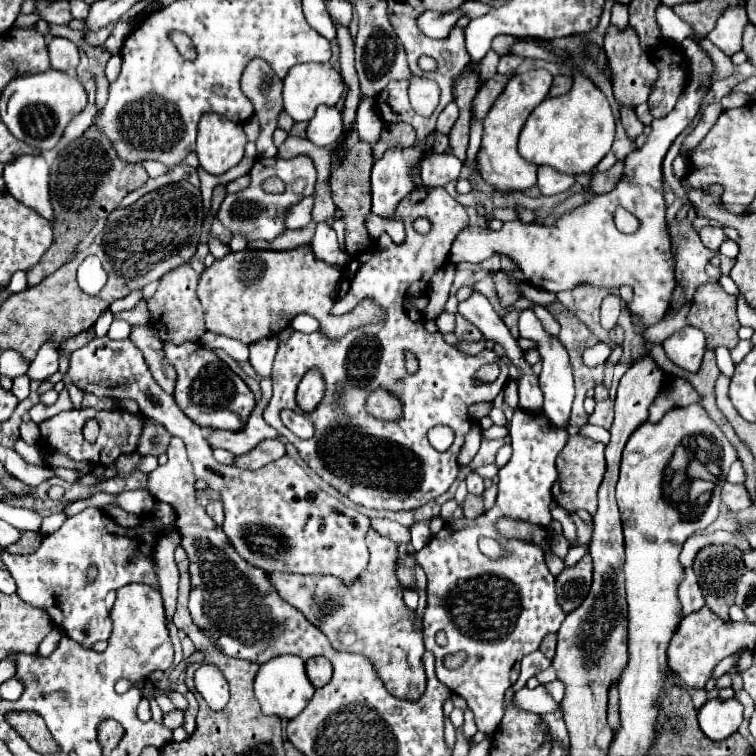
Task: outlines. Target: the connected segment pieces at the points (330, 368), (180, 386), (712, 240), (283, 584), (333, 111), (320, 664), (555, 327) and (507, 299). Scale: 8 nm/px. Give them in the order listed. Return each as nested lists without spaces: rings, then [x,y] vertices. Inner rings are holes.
[[[416,185],[388,219],[400,219],[404,223],[404,243],[396,245],[388,233],[382,233],[372,249],[350,259],[344,267],[340,297],[332,309],[334,315],[344,315],[352,311],[358,301],[370,297],[386,311],[388,319],[384,323],[354,329],[340,341],[328,341],[318,331],[294,331],[292,337],[278,347],[270,375],[274,395],[264,417],[296,447],[310,469],[340,495],[368,509],[402,511],[428,503],[454,483],[458,475],[458,451],[472,427],[468,421],[468,407],[486,399],[494,401],[508,381],[508,365],[490,349],[470,357],[454,345],[448,345],[440,331],[428,333],[424,315],[412,303],[414,297],[424,295],[432,275],[448,261],[456,233],[468,225],[466,209],[450,197],[444,187]],[[418,217],[428,217],[432,221],[430,233],[418,235],[414,231],[412,221]],[[404,351],[416,355],[416,373],[406,371]],[[488,363],[498,363],[500,377],[492,383],[476,383],[476,371]],[[312,367],[322,369],[326,375],[326,395],[312,413],[304,413],[296,405],[294,393],[302,375]],[[376,389],[388,389],[400,399],[400,419],[384,421],[366,411],[366,397]],[[280,409],[292,409],[310,419],[316,427],[314,437],[300,439],[288,431],[278,417]],[[436,425],[448,425],[454,431],[454,443],[446,451],[436,451],[428,441],[428,431]]]
[[[184,341],[182,345],[164,343],[162,345],[166,361],[176,369],[176,387],[174,401],[200,427],[210,429],[242,429],[248,413],[254,409],[254,395],[248,385],[226,365],[222,363],[212,349],[206,349],[194,341]]]
[[[706,225],[706,227],[702,227],[702,231],[700,231],[700,239],[702,239],[702,243],[704,243],[708,249],[718,249],[720,243],[726,239],[726,235],[722,233],[722,227]]]
[[[372,529],[366,535],[366,543],[370,549],[370,563],[350,585],[344,585],[332,575],[270,573],[268,577],[280,597],[300,609],[312,625],[322,629],[336,651],[362,653],[372,661],[374,671],[388,693],[398,699],[417,701],[426,687],[425,671],[420,661],[426,649],[422,629],[414,629],[414,611],[404,605],[402,587],[394,573],[396,543]]]
[[[318,107],[316,115],[308,121],[306,139],[318,147],[334,147],[342,131],[340,111],[336,107]]]
[[[312,657],[306,661],[306,675],[314,687],[324,687],[332,677],[332,665],[324,657]]]
[[[533,303],[532,310],[536,316],[540,319],[545,331],[550,335],[558,336],[560,332],[560,326],[557,320],[549,313],[549,311],[536,303]]]
[[[490,271],[494,283],[498,283],[498,297],[504,307],[512,307],[512,303],[520,297],[520,291],[512,285],[512,277],[508,277],[504,271]]]

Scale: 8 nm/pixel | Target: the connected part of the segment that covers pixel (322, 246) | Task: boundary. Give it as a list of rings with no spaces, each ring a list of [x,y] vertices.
[[[318,225],[316,227],[316,235],[310,243],[314,255],[326,263],[330,261],[340,261],[340,265],[344,265],[348,261],[348,255],[340,249],[338,241],[336,241],[336,233],[332,227],[328,225]]]

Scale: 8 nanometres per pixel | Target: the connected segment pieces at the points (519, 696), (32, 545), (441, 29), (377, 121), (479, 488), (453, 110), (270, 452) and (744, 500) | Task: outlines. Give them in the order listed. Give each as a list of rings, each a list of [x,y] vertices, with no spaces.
[[[540,685],[536,689],[520,689],[514,693],[514,705],[520,707],[522,711],[532,711],[536,715],[544,715],[544,713],[554,713],[560,711],[560,703],[556,703],[546,689]]]
[[[22,531],[20,539],[12,545],[8,545],[6,549],[10,553],[34,553],[40,547],[40,541],[42,541],[42,537],[36,535],[34,531]]]
[[[424,11],[418,17],[418,29],[432,37],[432,39],[444,39],[450,29],[454,27],[454,23],[460,19],[460,11],[448,11],[448,13],[436,13],[436,11]]]
[[[362,95],[360,97],[360,105],[358,105],[358,113],[356,113],[356,131],[358,131],[358,137],[362,141],[374,143],[380,137],[382,125],[384,125],[384,121],[380,119],[380,115],[376,111],[374,99]]]
[[[470,471],[470,473],[468,473],[466,485],[468,485],[468,491],[470,491],[470,493],[482,493],[482,491],[484,491],[484,479],[482,479],[476,471]]]
[[[452,101],[452,103],[450,103],[450,105],[446,105],[446,107],[442,109],[442,113],[438,115],[438,121],[436,121],[436,129],[438,129],[440,133],[448,135],[456,119],[458,119],[458,107],[456,107],[456,103]]]
[[[264,439],[252,451],[234,457],[234,467],[240,469],[260,469],[284,455],[284,443],[278,439]]]
[[[724,483],[722,485],[722,505],[728,511],[742,511],[746,507],[752,505],[748,491],[744,485],[732,485],[732,483]]]

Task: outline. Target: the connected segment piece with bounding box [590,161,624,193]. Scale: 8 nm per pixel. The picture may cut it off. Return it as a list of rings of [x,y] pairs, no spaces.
[[[618,161],[614,167],[610,167],[610,171],[606,173],[594,173],[592,183],[590,183],[590,191],[594,193],[608,193],[616,187],[616,183],[622,179],[624,175],[624,163]]]

